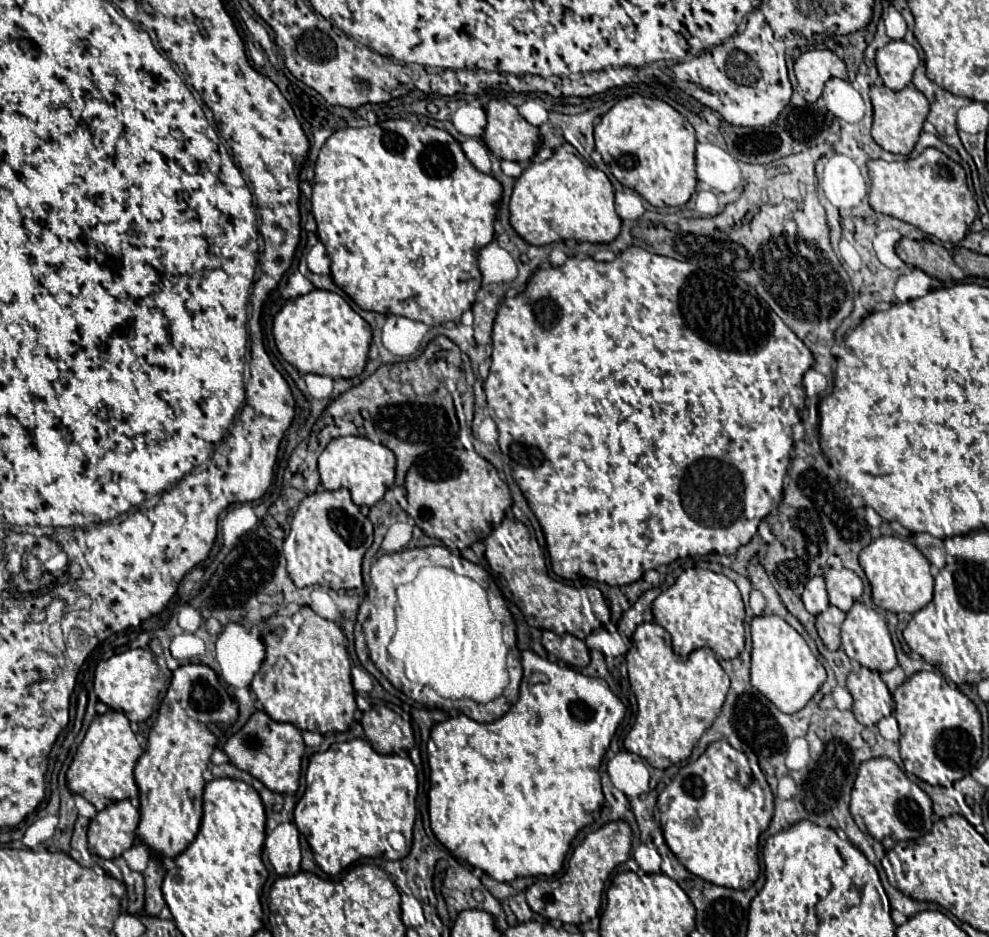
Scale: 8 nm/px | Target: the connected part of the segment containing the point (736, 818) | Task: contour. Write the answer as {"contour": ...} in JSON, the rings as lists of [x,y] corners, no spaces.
{"contour":[[[714,741],[704,755],[684,765],[672,783],[658,795],[655,809],[660,809],[660,823],[670,851],[696,877],[720,887],[748,889],[758,877],[758,839],[768,829],[774,815],[774,795],[758,765],[757,757],[749,760],[728,741]]]}

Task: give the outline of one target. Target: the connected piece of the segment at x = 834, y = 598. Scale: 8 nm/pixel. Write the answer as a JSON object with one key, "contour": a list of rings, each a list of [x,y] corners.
{"contour":[[[832,569],[824,575],[824,579],[826,579],[830,603],[842,611],[850,611],[852,603],[858,601],[862,595],[860,577],[850,569],[840,569],[840,571]]]}

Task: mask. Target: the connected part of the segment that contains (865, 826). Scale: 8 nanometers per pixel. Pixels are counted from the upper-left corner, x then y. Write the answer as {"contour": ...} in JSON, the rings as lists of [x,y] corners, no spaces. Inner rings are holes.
{"contour":[[[868,759],[860,765],[852,789],[850,813],[860,831],[872,835],[878,841],[884,837],[894,837],[898,841],[916,839],[932,827],[930,797],[914,781],[910,781],[892,759]]]}

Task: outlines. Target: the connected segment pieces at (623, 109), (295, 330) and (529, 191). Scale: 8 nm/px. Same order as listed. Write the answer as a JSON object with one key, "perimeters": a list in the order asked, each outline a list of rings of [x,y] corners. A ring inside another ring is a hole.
{"perimeters":[[[[640,95],[626,97],[618,101],[596,125],[594,129],[596,149],[604,163],[610,167],[612,175],[624,185],[638,191],[654,207],[682,207],[688,203],[696,189],[696,135],[690,121],[660,99],[648,99]]],[[[314,289],[308,295],[290,299],[274,317],[274,341],[282,357],[300,373],[316,373],[324,377],[356,377],[368,361],[372,341],[370,325],[348,305],[338,293]]],[[[564,143],[542,163],[532,163],[514,183],[510,201],[510,225],[530,245],[550,245],[576,239],[612,243],[620,233],[620,217],[614,209],[614,187],[598,169],[580,159],[570,143]]]]}

